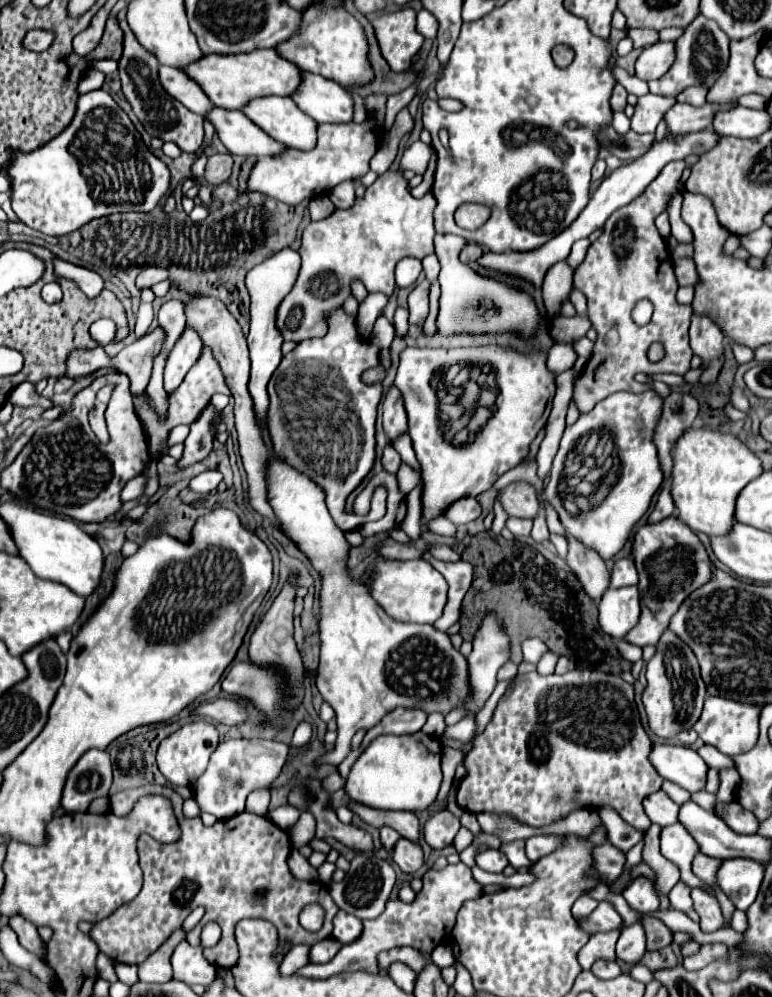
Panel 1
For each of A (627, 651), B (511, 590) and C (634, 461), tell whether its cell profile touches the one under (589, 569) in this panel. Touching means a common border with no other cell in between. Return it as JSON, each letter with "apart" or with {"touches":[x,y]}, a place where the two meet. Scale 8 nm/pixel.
{"A":"apart","B":{"touches":[582,588]},"C":{"touches":[587,547]}}

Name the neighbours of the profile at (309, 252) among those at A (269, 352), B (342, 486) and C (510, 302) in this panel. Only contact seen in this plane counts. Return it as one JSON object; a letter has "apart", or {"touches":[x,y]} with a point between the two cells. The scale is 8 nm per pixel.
{"A":{"touches":[284,296]},"B":{"touches":[329,314]},"C":{"touches":[433,242]}}

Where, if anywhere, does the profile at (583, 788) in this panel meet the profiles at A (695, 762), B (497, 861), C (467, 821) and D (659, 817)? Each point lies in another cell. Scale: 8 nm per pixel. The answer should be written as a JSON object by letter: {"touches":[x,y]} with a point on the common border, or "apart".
{"A":{"touches":[650,762]},"B":"apart","C":{"touches":[470,812]},"D":{"touches":[643,807]}}

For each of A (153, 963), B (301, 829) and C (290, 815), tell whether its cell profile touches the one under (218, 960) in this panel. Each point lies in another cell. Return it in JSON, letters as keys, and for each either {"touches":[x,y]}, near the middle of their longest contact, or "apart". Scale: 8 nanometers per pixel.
{"A":{"touches":[159,947]},"B":{"touches":[289,839]},"C":{"touches":[275,824]}}

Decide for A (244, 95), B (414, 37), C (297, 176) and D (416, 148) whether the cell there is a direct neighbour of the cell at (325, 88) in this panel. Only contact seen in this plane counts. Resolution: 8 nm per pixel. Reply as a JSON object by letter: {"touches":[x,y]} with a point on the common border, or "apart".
{"A":{"touches":[298,84]},"B":"apart","C":{"touches":[335,123]},"D":"apart"}

